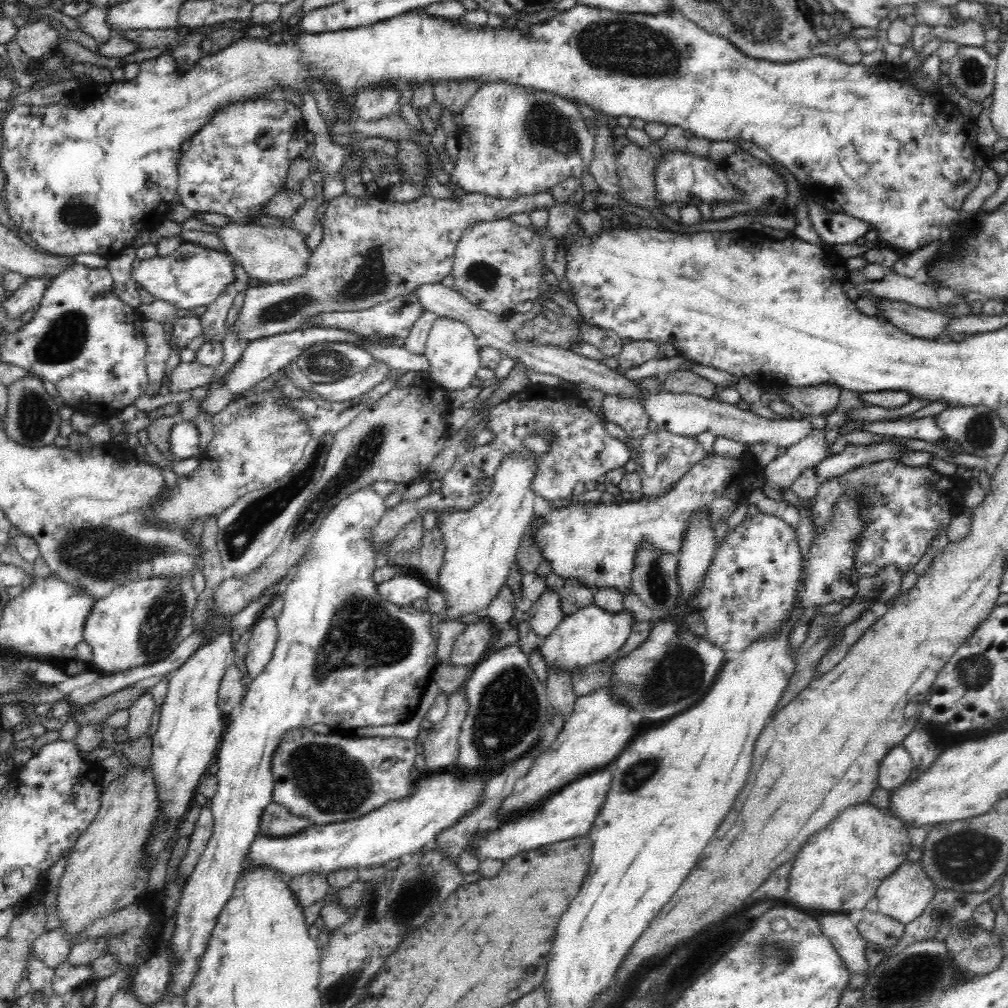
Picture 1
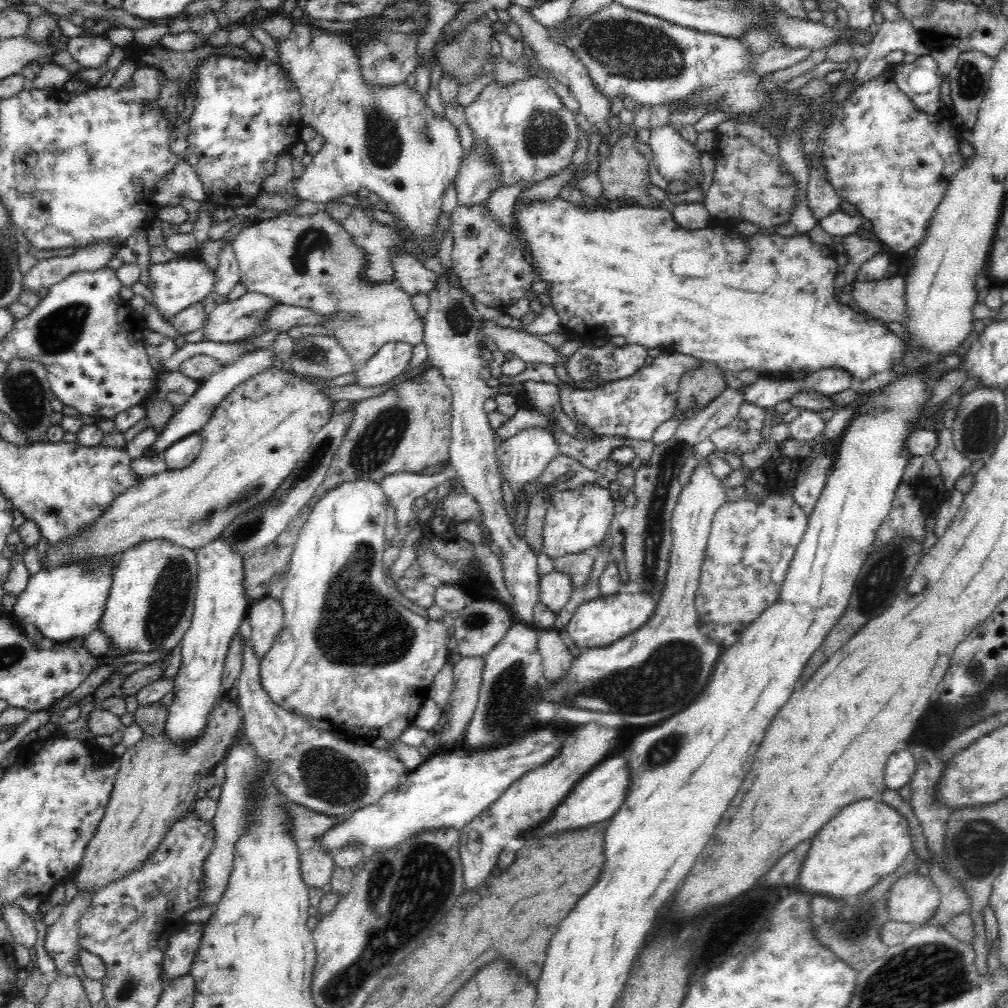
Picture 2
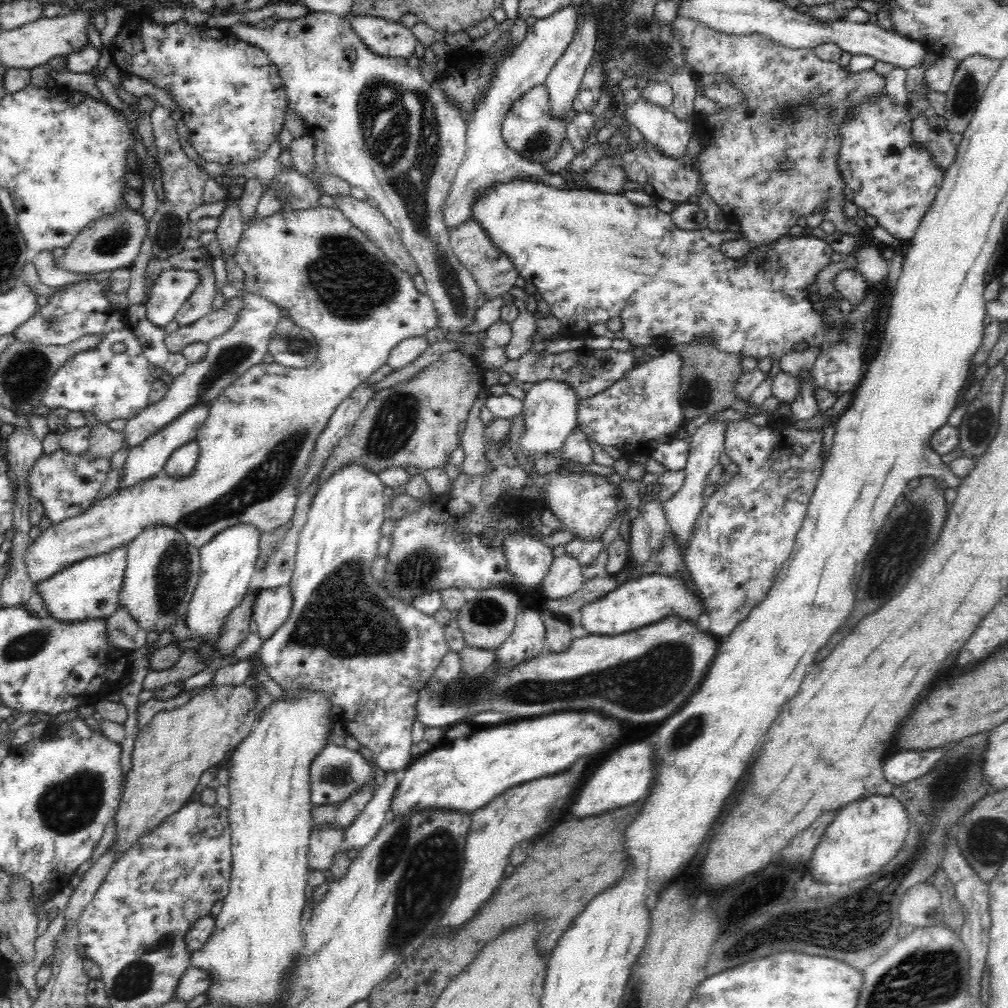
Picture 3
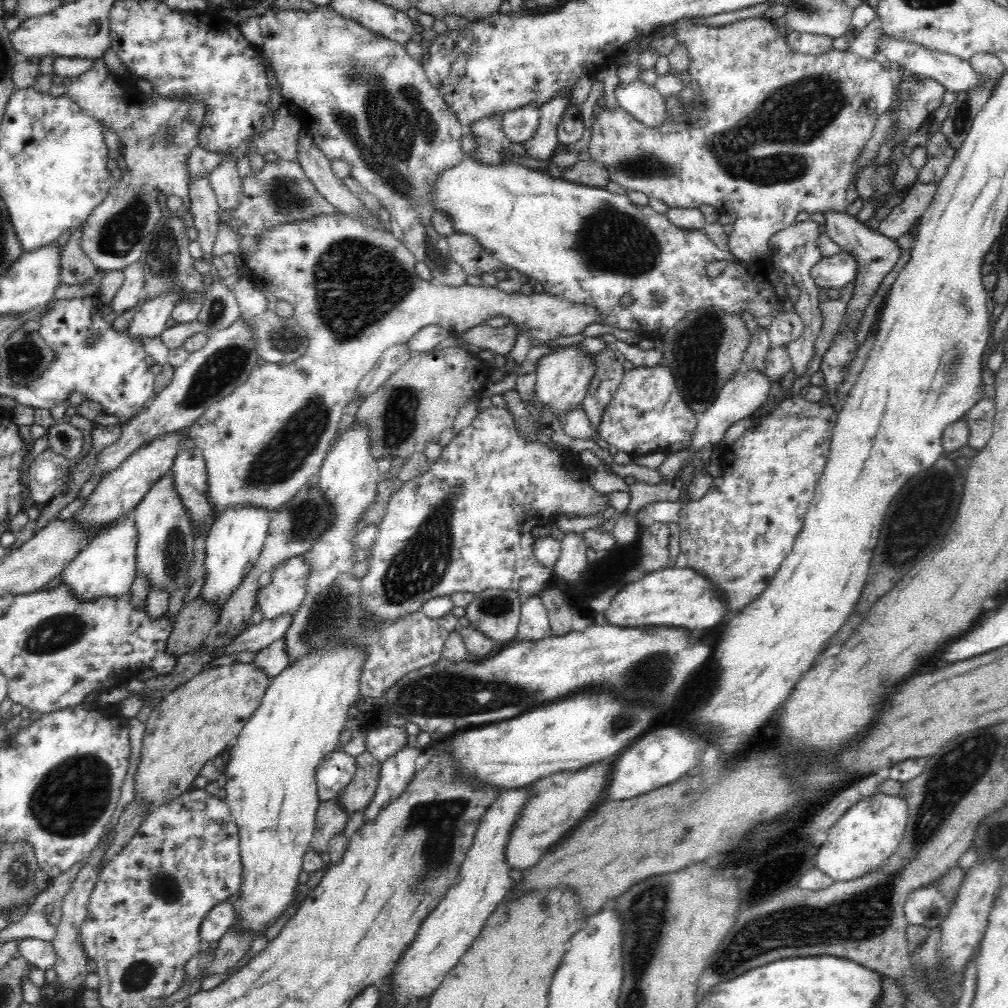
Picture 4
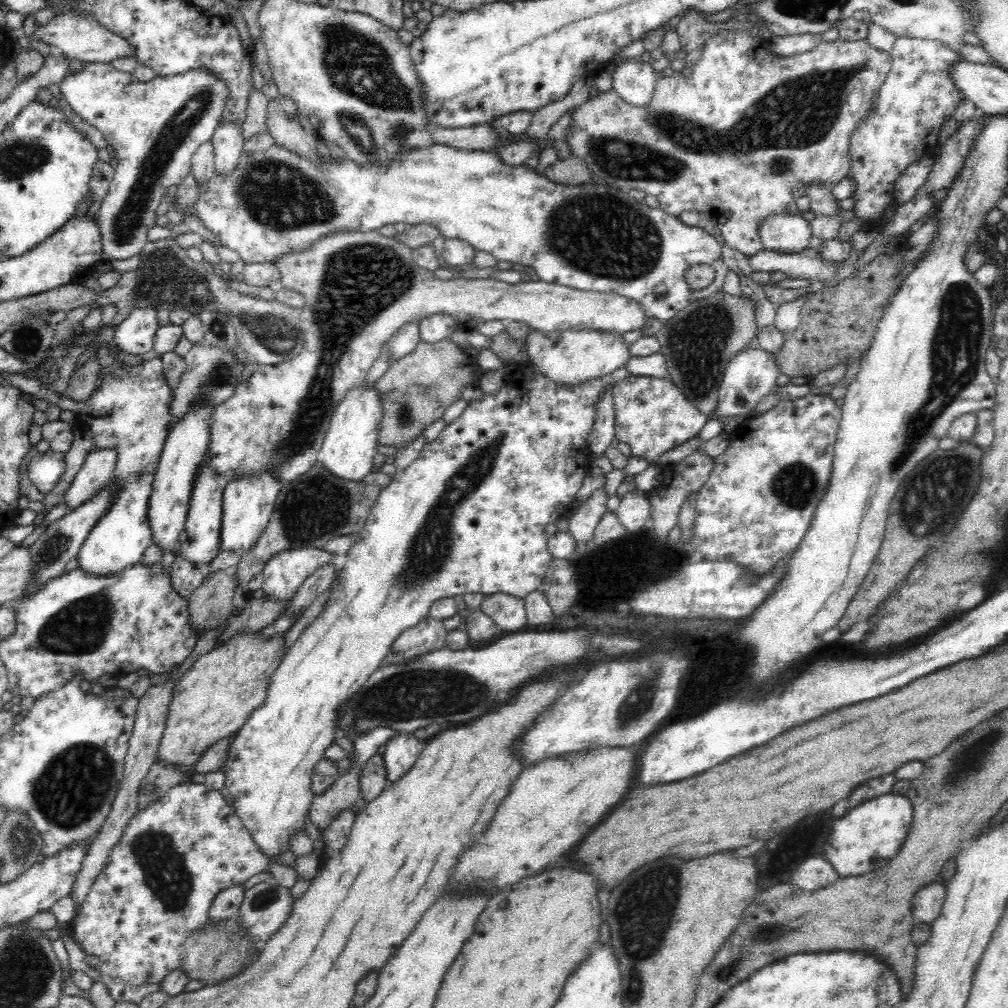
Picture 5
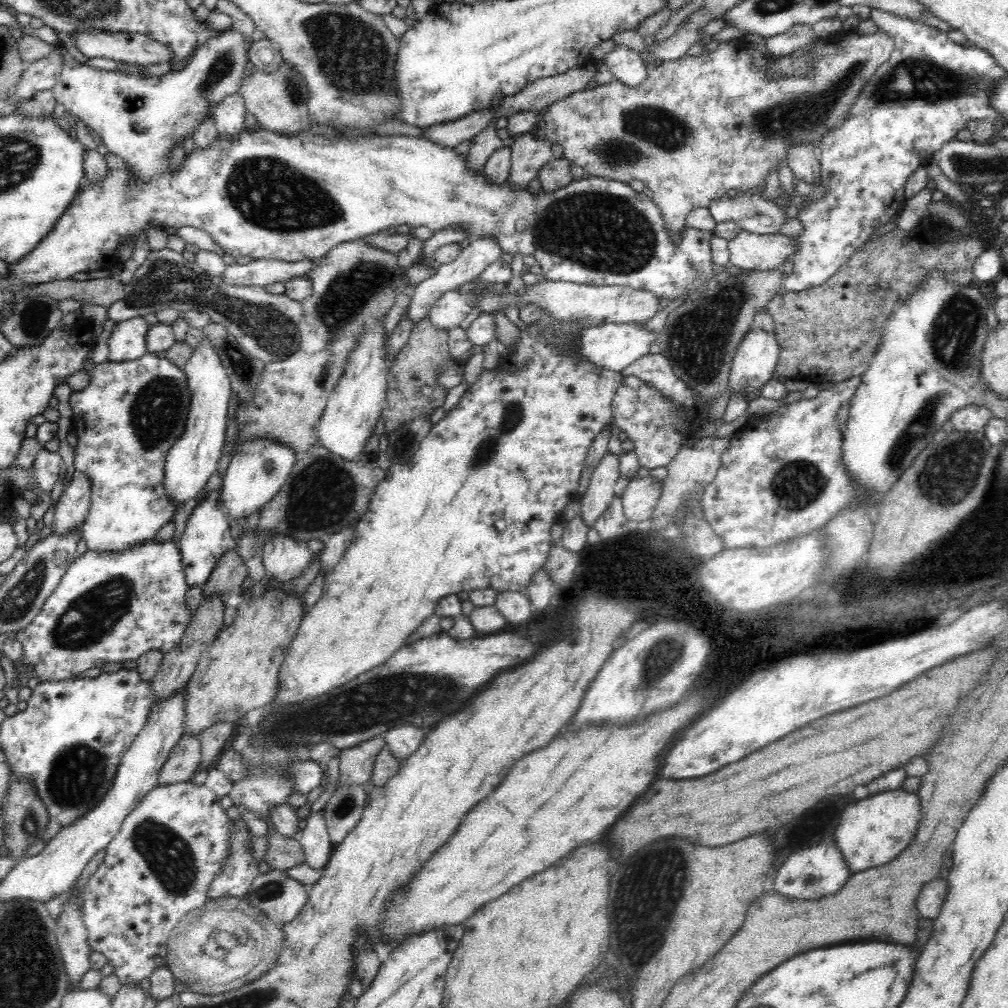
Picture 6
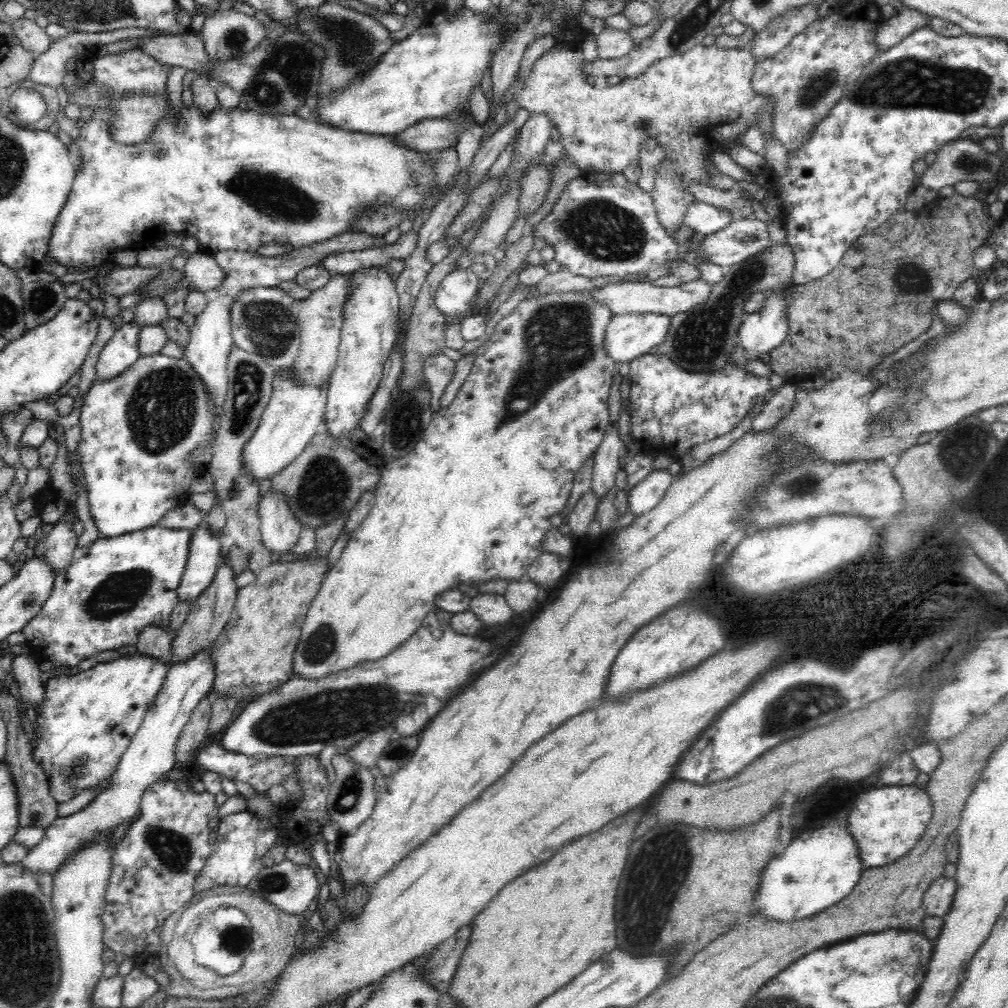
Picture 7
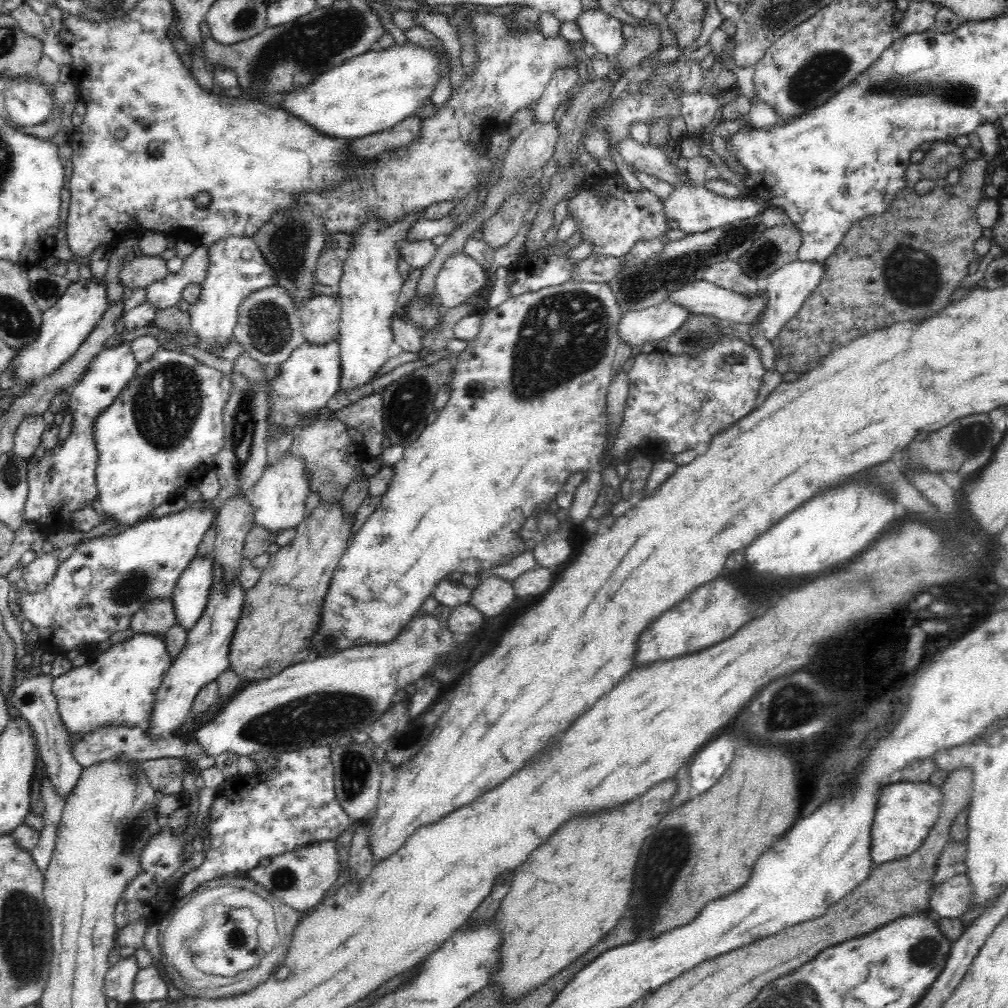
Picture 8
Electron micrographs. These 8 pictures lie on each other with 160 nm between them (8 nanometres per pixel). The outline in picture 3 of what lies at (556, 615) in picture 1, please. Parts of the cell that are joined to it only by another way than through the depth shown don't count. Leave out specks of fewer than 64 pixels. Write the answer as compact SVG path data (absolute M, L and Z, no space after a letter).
M570 556L554 558L550 571L541 581L541 590L548 599L561 599L575 594L585 584L582 568Z

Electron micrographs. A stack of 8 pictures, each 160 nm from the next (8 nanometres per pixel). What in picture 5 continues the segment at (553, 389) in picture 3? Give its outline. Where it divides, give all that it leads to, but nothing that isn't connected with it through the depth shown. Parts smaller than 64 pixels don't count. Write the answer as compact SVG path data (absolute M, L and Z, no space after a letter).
M531 331L526 338L527 357L536 370L558 387L575 387L614 372L629 360L628 345L618 333L602 331L564 331L542 333Z

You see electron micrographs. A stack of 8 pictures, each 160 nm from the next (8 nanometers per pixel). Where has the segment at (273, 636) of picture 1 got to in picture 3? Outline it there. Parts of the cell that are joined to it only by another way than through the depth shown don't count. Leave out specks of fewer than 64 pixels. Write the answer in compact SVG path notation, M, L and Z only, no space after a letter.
M288 586L259 591L252 608L253 623L259 638L266 642L289 618L292 607L292 594Z

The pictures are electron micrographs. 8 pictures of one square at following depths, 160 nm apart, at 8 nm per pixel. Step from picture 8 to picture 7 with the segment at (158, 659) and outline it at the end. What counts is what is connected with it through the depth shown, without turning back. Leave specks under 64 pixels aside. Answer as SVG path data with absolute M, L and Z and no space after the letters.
M122 655L109 663L98 663L75 675L53 673L45 683L44 701L35 711L35 722L26 723L32 760L36 761L48 779L50 796L57 803L68 802L86 789L96 789L109 780L123 752L142 724L146 711L154 703L167 674L165 661L148 655Z

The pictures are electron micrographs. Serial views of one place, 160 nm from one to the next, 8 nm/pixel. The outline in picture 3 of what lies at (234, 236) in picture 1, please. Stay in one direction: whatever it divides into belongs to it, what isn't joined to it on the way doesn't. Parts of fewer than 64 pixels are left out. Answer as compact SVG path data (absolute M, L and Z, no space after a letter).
M310 208L307 210L291 210L284 209L281 213L268 216L267 218L256 219L249 228L244 228L241 234L240 242L238 243L237 253L234 256L236 263L245 273L245 281L243 283L243 291L248 291L252 294L260 295L262 298L272 301L281 308L286 308L290 313L290 318L293 324L309 330L315 337L319 346L320 356L316 360L316 364L308 365L305 369L284 368L277 363L265 364L260 362L254 366L250 366L242 376L235 378L226 388L222 389L220 396L215 401L210 402L208 410L208 418L205 418L204 424L197 432L195 441L199 444L200 454L194 468L190 470L188 476L184 478L174 478L167 474L162 469L148 480L142 480L134 486L128 488L118 488L114 490L110 496L106 496L102 500L94 503L84 514L76 515L72 518L67 518L58 524L51 525L45 532L41 533L39 537L28 547L28 554L26 556L26 567L28 567L28 575L30 581L34 585L47 580L54 574L65 570L80 559L96 558L102 554L108 554L108 551L116 550L119 546L127 545L132 542L143 530L154 525L164 525L180 531L184 535L184 539L192 546L201 547L208 544L220 531L226 530L229 526L236 526L237 524L248 524L256 527L260 533L268 533L286 522L289 522L293 517L296 498L296 480L300 476L300 472L304 470L304 466L308 464L310 452L314 450L316 438L318 434L326 428L326 424L336 407L347 397L350 393L370 374L376 372L382 365L387 364L389 353L392 348L400 344L405 338L416 338L425 336L425 334L438 326L438 317L432 305L432 299L428 297L427 293L420 293L414 286L413 278L408 273L398 269L393 265L380 247L376 247L368 237L356 226L350 223L350 220L342 214L337 208Z

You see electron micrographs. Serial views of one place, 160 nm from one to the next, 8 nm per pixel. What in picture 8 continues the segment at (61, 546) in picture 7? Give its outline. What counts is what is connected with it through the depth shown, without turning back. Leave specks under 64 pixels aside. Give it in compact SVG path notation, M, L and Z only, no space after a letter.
M53 548L46 554L38 554L28 567L24 569L22 578L26 582L26 591L29 594L35 594L44 590L44 588L52 581L60 568L58 552L62 548Z

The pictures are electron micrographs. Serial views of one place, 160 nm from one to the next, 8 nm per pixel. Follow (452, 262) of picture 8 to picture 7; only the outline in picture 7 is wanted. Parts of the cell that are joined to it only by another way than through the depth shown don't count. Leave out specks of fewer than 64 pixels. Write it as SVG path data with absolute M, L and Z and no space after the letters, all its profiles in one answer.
M452 271L442 279L434 304L446 318L471 314L481 283L473 271Z

